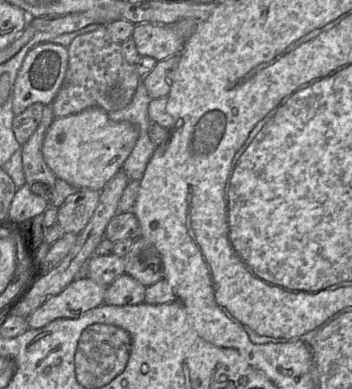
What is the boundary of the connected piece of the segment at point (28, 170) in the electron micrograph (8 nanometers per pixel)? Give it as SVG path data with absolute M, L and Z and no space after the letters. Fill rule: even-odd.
M52 104L44 105L42 119L36 131L21 146L22 166L26 183L30 186L36 181L44 183L45 189L42 197L48 202L55 188L56 176L45 163L42 145L54 118Z

